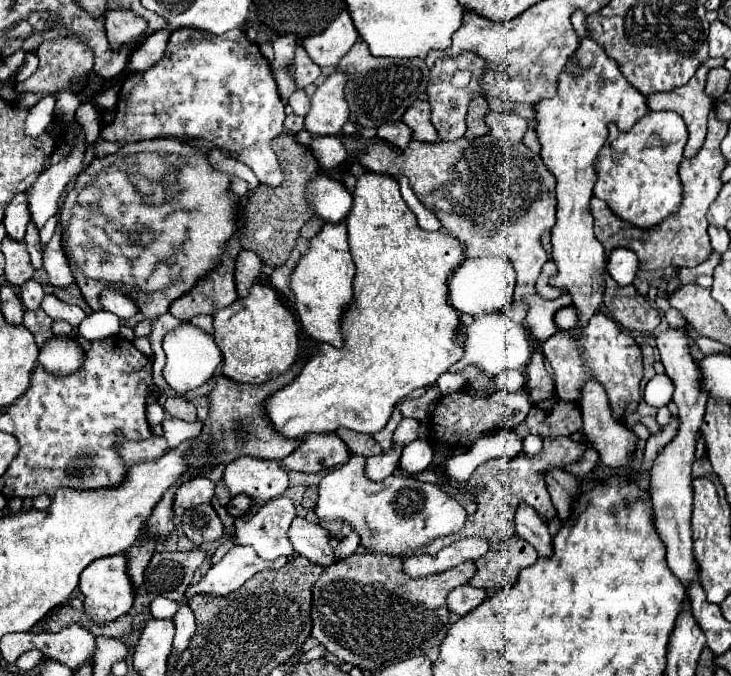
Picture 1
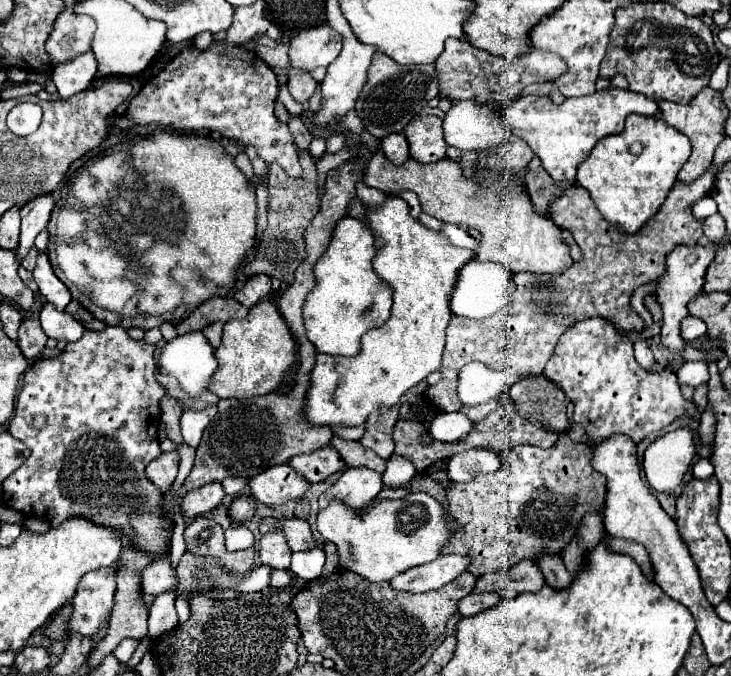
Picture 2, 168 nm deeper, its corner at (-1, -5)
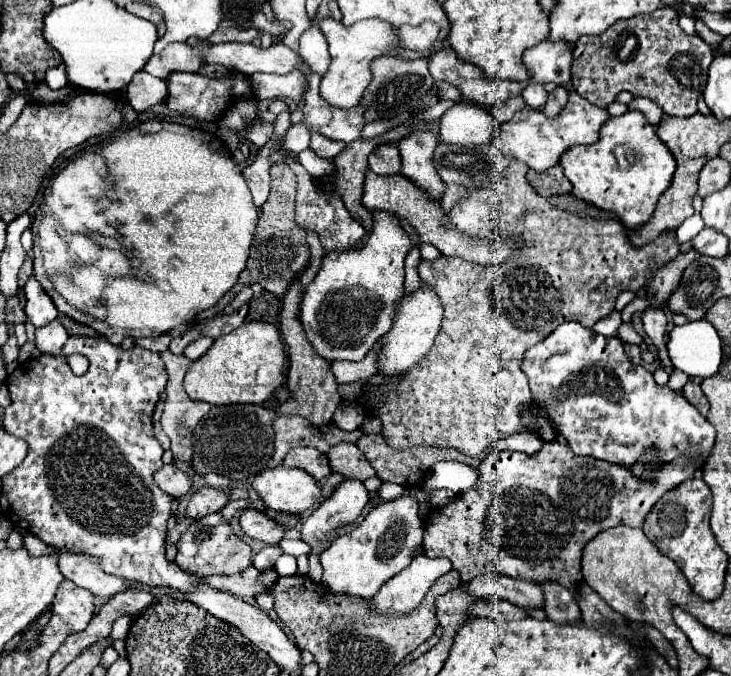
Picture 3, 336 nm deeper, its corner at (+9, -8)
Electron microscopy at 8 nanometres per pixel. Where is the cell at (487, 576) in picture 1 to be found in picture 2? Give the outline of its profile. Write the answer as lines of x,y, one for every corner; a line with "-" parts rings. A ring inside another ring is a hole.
520,562
508,570
484,574
476,580
474,592
502,592
512,588
516,592
538,592
544,586
544,576
534,562

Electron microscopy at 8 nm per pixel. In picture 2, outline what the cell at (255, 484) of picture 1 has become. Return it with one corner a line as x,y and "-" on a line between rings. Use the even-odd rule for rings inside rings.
278,464
268,468
266,472
254,476
250,482
250,492
256,500
266,506
280,506
290,500
298,500
310,488
310,482
302,478
292,466

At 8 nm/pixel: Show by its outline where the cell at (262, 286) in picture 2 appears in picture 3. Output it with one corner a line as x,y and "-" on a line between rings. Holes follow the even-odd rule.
244,287
244,289
234,297
234,301
224,309
224,313
232,313
232,311
236,311
238,307
246,305
250,299
252,299
252,289
250,289
250,287

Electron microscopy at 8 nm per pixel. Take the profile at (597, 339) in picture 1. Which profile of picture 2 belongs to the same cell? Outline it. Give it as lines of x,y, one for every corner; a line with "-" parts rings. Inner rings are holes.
590,318
568,328
556,344
544,376
558,384
574,402
572,420
584,428
594,444
604,442
612,434
624,434
634,444
640,444
646,436
662,432
674,420
700,420
696,404
682,396
676,374
666,368
646,372
638,366
632,340
604,318

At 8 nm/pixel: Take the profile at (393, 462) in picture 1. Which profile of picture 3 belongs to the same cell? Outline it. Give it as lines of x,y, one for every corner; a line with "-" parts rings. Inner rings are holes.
344,479
344,481
332,491
332,495
326,497
326,499
316,507
316,511
310,513
310,517
304,521
304,527
302,527
302,541
306,541
306,543
312,547
312,551
310,551
310,571
308,571
308,577
312,577
314,581
320,581
320,577
322,577
322,565
320,565
318,555
330,545
330,543
328,543
330,531
332,531
332,529
338,529
338,527
342,527
342,525
346,525
346,523
352,523
352,521
362,513
364,505
366,505
368,501
370,501
370,493
368,493
368,489
364,487
362,481
358,481
358,479

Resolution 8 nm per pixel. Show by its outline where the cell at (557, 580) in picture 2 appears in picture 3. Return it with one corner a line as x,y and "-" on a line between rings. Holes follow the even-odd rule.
542,581
544,591
544,613
548,619
556,623
572,623
580,621
580,609
574,601
574,595
568,589
562,589
556,581

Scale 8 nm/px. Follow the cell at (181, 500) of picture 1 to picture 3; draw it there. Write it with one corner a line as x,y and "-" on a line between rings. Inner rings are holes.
202,487
196,493
192,493
192,497
188,501
188,507
186,507
186,517
200,519
204,515
216,513
226,503
228,503
228,497
226,497
224,491
214,489
214,487

